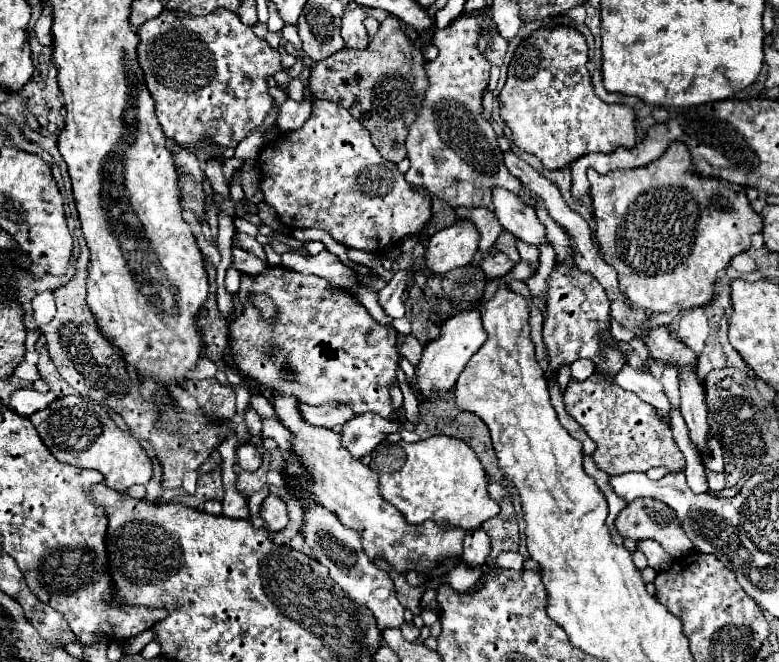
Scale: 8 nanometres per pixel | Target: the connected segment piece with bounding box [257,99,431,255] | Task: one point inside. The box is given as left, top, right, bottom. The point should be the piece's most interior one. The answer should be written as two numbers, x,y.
328,174

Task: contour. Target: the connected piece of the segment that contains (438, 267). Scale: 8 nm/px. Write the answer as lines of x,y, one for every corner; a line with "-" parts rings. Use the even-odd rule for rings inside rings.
461,221
441,229
425,247
425,265
433,275
445,275
451,269
469,265
479,249
479,233
471,221

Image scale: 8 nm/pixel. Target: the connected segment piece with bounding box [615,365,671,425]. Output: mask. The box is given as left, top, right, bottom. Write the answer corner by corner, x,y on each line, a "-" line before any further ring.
627,365
627,367
623,367
623,371
619,371
619,375
615,377
615,383
619,387
635,393
645,403
653,405
653,409
663,419
663,423
669,425
671,401
665,395
665,389
663,389
659,379
655,379
651,373
641,373
641,371
633,369
631,365

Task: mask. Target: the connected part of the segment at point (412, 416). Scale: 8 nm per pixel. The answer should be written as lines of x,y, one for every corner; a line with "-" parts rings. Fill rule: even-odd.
399,366
396,377
403,394
403,407
405,407
406,410
406,418
412,423
417,423
417,419
419,419
420,413
420,404
418,399
411,392
410,386
406,382
406,375

